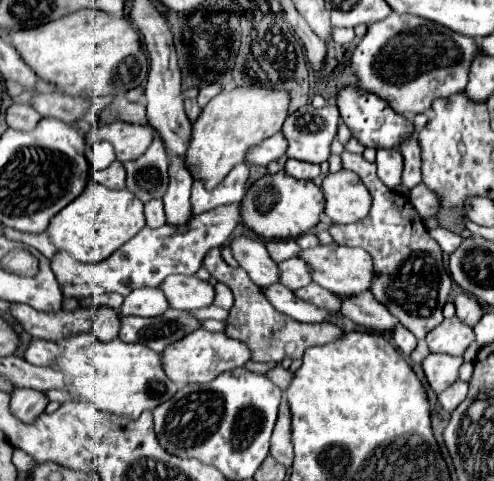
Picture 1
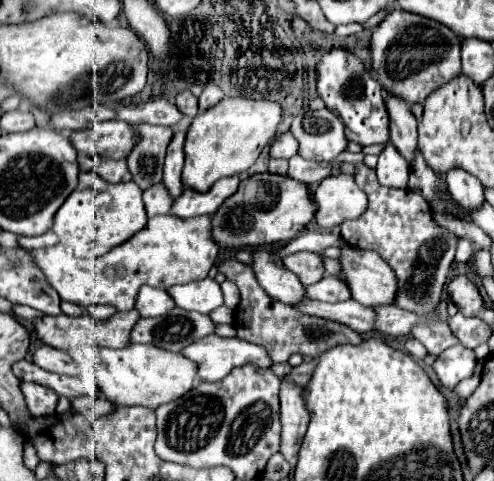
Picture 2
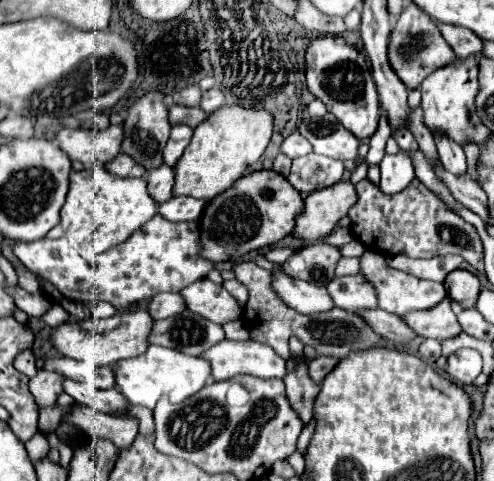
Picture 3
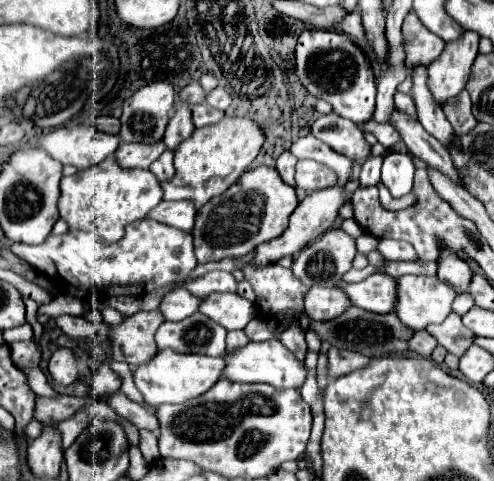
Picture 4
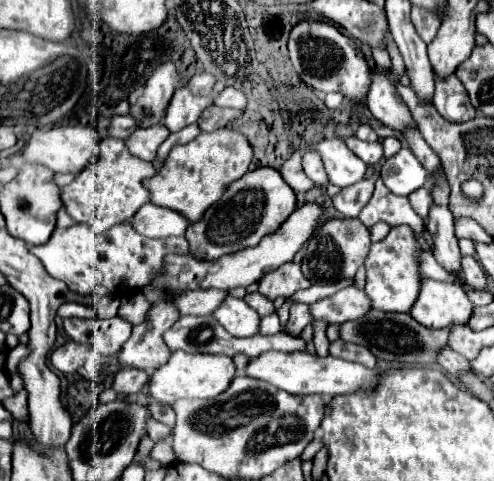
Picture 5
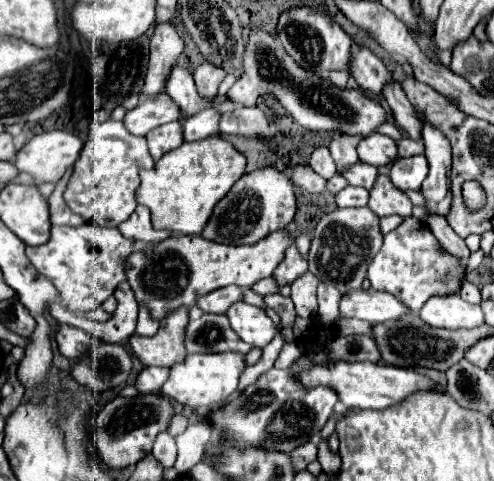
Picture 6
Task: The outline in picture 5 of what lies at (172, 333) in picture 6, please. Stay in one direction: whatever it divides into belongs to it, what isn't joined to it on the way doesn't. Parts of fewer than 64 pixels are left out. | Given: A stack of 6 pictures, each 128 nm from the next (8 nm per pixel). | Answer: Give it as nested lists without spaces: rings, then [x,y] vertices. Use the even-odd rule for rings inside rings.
[[[156,302],[146,314],[146,320],[132,328],[132,336],[120,350],[120,364],[152,372],[168,360],[170,350],[162,340],[162,332],[178,320],[178,310],[172,302]]]

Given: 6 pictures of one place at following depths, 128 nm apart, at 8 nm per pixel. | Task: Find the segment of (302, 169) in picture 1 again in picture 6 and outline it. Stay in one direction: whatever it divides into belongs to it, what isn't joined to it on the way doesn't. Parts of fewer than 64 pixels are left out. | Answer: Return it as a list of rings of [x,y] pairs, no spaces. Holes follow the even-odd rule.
[[[320,146],[320,148],[316,148],[312,152],[312,156],[310,156],[310,168],[316,174],[320,174],[322,178],[326,178],[326,180],[336,174],[336,164],[334,164],[334,160],[330,156],[330,150],[326,146]]]

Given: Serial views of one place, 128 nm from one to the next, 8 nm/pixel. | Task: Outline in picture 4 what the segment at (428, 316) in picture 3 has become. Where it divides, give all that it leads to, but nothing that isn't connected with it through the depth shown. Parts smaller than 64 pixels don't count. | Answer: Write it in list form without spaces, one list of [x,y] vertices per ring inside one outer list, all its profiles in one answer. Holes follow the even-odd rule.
[[[454,312],[442,324],[428,324],[426,330],[438,340],[440,346],[444,346],[454,356],[462,356],[474,340],[474,334],[462,324],[460,316]]]

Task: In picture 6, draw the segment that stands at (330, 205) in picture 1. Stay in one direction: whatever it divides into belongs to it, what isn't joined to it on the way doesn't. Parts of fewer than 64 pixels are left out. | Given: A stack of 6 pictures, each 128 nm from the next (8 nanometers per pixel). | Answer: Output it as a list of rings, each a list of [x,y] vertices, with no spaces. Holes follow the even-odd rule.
[[[276,230],[252,246],[226,246],[208,242],[200,236],[172,236],[154,246],[150,258],[142,254],[132,254],[128,258],[128,282],[140,304],[150,308],[150,314],[160,320],[172,308],[192,308],[196,294],[208,294],[212,290],[236,284],[240,288],[250,288],[258,280],[272,276],[274,268],[284,260],[284,252],[292,244],[292,232]]]

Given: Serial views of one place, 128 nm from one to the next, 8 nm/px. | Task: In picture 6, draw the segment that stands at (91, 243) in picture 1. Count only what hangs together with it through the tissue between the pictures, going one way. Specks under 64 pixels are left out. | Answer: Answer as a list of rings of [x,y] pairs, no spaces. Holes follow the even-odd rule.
[[[106,120],[92,128],[78,162],[74,164],[74,174],[70,176],[68,188],[64,192],[66,204],[72,212],[90,220],[98,226],[118,226],[136,208],[134,192],[140,184],[140,170],[154,168],[154,160],[148,154],[144,136],[132,136],[122,122]]]

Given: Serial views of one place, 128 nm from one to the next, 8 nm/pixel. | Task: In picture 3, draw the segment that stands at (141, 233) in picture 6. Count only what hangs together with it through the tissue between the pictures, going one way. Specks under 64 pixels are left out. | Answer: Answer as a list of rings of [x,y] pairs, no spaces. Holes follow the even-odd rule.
[[[174,196],[158,206],[158,214],[170,222],[190,222],[202,216],[206,204],[206,200],[196,200],[192,196]]]

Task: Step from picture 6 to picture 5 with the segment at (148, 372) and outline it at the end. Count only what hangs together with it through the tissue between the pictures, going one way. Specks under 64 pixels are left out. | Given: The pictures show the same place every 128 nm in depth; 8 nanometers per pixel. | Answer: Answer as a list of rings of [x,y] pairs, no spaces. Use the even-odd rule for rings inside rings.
[[[122,368],[114,374],[112,390],[122,392],[122,394],[134,394],[134,392],[140,392],[146,382],[148,382],[148,374],[144,370]]]

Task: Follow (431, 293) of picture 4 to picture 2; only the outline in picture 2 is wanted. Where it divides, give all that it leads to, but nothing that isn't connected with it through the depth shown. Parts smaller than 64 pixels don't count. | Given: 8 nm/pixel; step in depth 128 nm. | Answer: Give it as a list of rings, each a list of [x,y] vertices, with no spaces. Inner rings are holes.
[[[340,246],[338,276],[352,288],[352,298],[364,306],[392,304],[396,296],[396,278],[392,268],[370,250]]]

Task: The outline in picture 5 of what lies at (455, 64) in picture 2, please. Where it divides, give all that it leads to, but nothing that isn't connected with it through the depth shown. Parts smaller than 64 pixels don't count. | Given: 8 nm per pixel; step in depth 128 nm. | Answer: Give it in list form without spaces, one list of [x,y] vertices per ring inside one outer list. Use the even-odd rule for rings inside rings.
[[[412,6],[412,24],[416,28],[416,34],[426,44],[430,44],[436,38],[436,32],[440,28],[440,20],[434,14],[430,14],[430,12],[422,10],[422,8],[416,8],[416,6]]]

